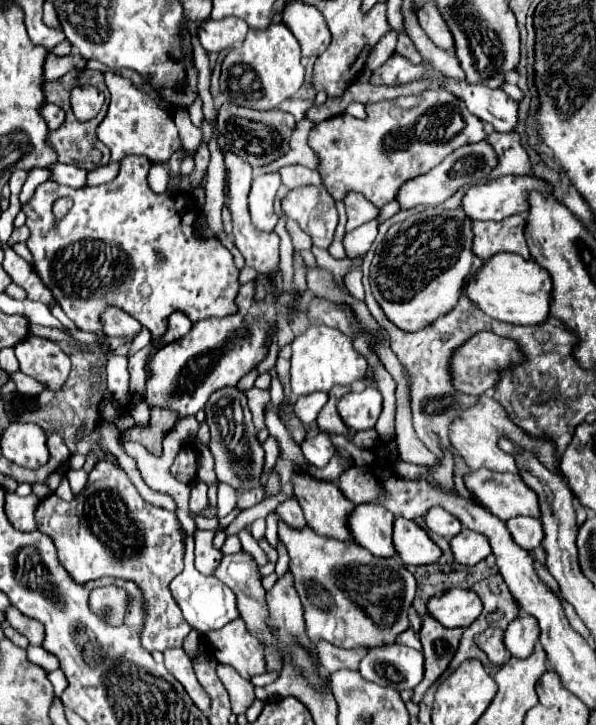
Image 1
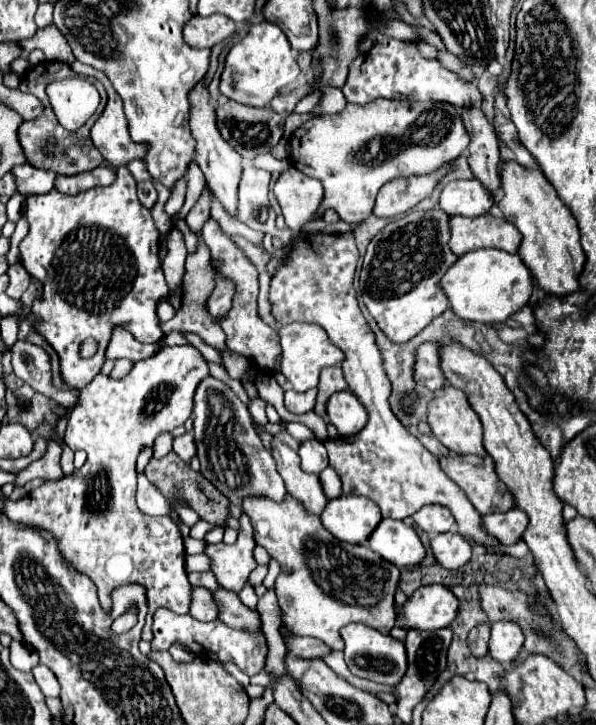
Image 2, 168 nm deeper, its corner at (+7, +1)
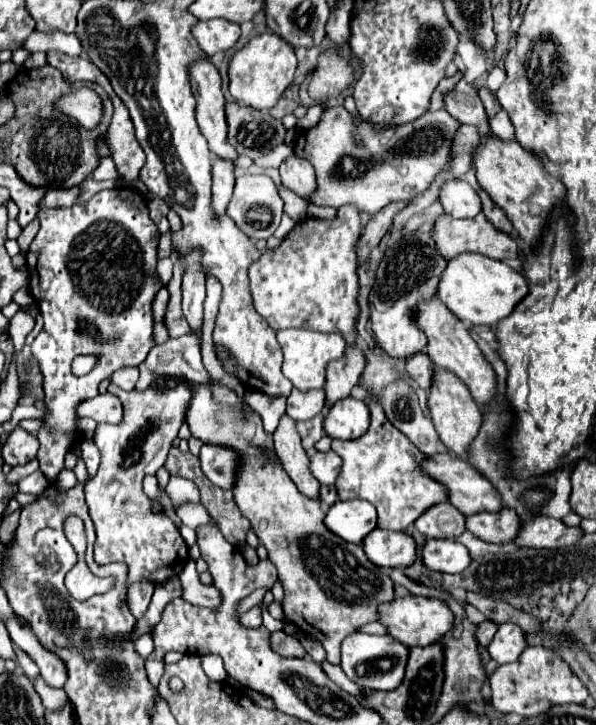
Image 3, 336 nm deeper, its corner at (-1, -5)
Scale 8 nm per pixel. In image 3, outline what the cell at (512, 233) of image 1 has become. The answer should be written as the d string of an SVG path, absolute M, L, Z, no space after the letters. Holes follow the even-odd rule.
M483 213L475 215L473 219L453 219L451 215L439 215L433 225L433 241L437 243L437 251L445 259L453 259L459 253L481 253L491 259L515 259L517 257L517 243L503 235L501 231L493 229L493 225L485 219Z

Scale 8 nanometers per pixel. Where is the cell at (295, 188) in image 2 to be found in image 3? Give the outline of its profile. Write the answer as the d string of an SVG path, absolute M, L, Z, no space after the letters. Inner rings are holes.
M293 153L281 163L279 169L281 169L281 183L289 187L293 193L297 193L299 197L303 197L305 201L309 201L311 193L315 191L313 165L307 159Z

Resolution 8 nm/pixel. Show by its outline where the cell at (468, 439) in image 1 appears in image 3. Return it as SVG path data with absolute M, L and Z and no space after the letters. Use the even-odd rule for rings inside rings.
M433 365L433 379L431 379L431 391L429 391L429 401L427 401L433 425L437 429L437 433L441 435L443 445L453 451L459 457L467 457L467 449L471 445L471 441L475 439L479 425L481 425L481 409L475 403L475 399L471 397L469 389L465 387L465 383L461 383L457 379L457 375L453 375L451 371L445 371L443 367Z

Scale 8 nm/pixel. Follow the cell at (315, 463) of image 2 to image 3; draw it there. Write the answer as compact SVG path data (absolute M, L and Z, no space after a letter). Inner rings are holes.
M327 451L327 453L315 453L311 457L311 473L317 477L317 481L321 485L333 485L339 471L341 471L341 457L335 451Z

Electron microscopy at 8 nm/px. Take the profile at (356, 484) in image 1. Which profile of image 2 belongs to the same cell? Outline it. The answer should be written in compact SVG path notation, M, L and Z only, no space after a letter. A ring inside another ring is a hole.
M327 467L319 473L319 479L321 479L321 485L323 485L323 493L327 499L337 499L341 497L341 481L335 473L333 467Z

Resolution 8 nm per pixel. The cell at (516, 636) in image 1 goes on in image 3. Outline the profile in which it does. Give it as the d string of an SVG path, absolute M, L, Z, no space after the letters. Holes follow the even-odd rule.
M503 623L503 625L499 625L487 651L489 651L491 659L495 659L497 663L503 665L503 663L517 661L525 647L527 647L527 639L525 639L523 629L515 623Z

